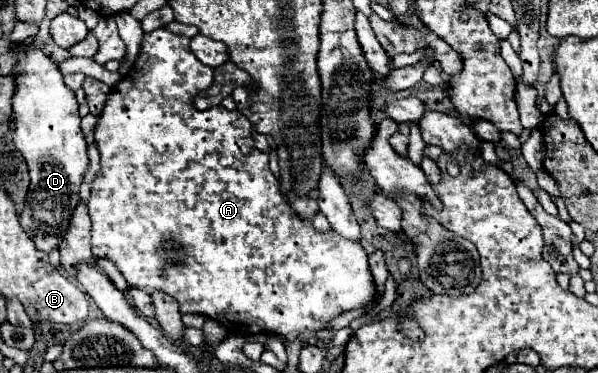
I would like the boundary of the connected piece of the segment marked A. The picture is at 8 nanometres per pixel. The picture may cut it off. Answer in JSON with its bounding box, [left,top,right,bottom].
[88,28,374,340]

